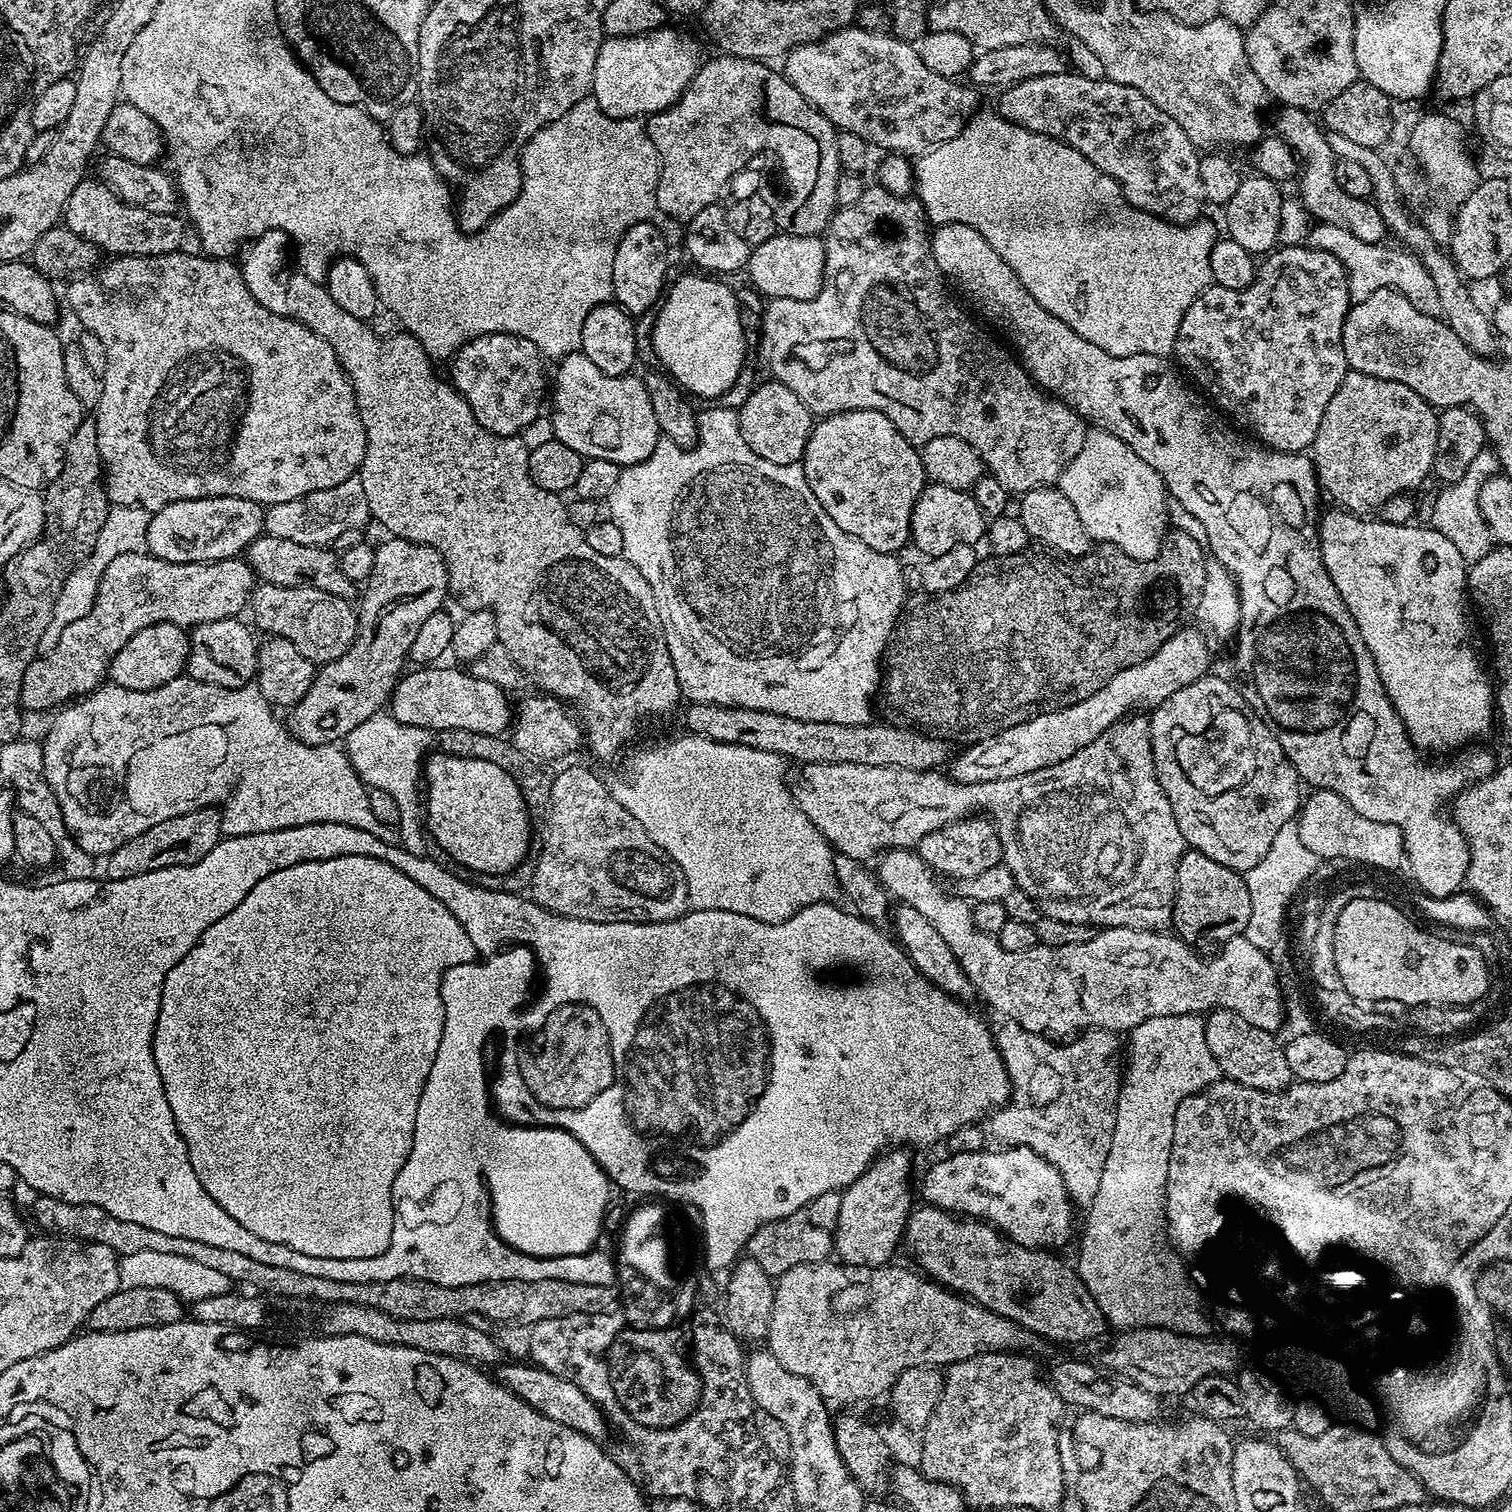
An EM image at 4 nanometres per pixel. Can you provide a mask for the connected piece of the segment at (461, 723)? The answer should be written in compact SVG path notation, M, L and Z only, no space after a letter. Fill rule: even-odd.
M420 666L401 675L390 697L390 715L408 726L431 728L437 733L447 728L461 728L464 732L481 732L484 736L507 733L514 720L513 705L508 705L509 693L503 692L494 682L486 682L471 671L459 672L456 668Z

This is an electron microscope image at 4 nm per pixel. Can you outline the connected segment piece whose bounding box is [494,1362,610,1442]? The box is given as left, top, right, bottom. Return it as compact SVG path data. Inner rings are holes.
M531 1362L508 1363L501 1363L494 1372L495 1379L499 1380L505 1388L508 1388L518 1398L522 1398L530 1406L534 1406L538 1414L546 1414L546 1418L554 1418L554 1422L562 1422L562 1426L570 1426L586 1438L604 1442L608 1431L610 1432L608 1418L594 1401L586 1398L586 1394L582 1394L582 1390L574 1386L574 1382L566 1382L566 1378L558 1378L558 1374L550 1374L546 1370L537 1368Z

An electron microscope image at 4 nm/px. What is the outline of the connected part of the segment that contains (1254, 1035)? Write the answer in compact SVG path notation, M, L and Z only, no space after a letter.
M1213 1008L1207 1013L1204 1029L1206 1030L1206 1046L1210 1046L1210 1052L1214 1054L1221 1073L1227 1079L1263 1092L1283 1091L1293 1083L1294 1077L1290 1070L1290 1062L1286 1062L1286 1054L1281 1041L1276 1041L1277 1037L1271 1032L1262 1030L1258 1026L1250 1026L1250 1022L1246 1022L1246 1018L1242 1018L1242 1014L1234 1014L1234 1010L1229 1008Z

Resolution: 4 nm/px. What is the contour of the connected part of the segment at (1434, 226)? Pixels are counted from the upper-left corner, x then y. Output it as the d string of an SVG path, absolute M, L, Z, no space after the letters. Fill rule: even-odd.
M1432 112L1413 126L1412 133L1408 136L1408 148L1416 155L1424 173L1413 186L1412 193L1407 193L1407 205L1437 243L1441 246L1447 245L1452 238L1454 217L1460 209L1460 203L1468 193L1476 189L1478 183L1476 164L1468 153L1467 142L1464 141L1464 128L1454 117Z

